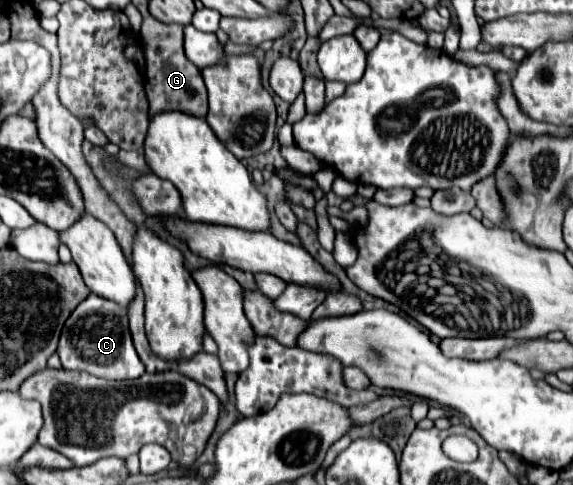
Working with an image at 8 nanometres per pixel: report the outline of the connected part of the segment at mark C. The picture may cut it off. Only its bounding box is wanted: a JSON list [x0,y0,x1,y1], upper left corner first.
[57,295,145,379]

